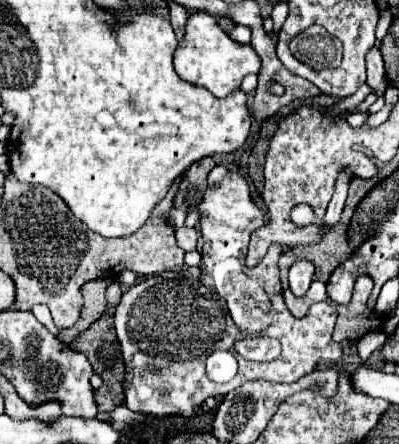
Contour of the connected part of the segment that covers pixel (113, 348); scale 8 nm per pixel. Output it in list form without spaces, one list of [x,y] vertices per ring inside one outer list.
[[[111,281],[111,285],[107,285],[107,311],[103,313],[103,317],[99,317],[89,329],[85,329],[83,333],[79,333],[79,337],[71,343],[73,349],[85,353],[95,369],[97,375],[101,375],[103,379],[103,385],[95,391],[95,401],[99,405],[99,411],[103,413],[109,413],[113,411],[115,407],[123,405],[125,401],[125,395],[123,395],[123,379],[125,379],[125,365],[123,365],[123,359],[121,359],[121,347],[119,347],[119,341],[117,341],[117,335],[115,335],[115,327],[113,327],[113,309],[115,305],[119,303],[119,297],[121,297],[121,287],[117,281]]]

